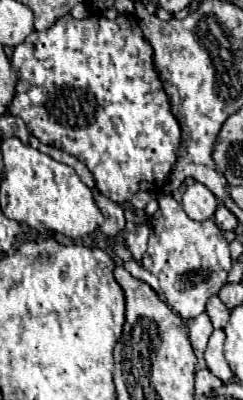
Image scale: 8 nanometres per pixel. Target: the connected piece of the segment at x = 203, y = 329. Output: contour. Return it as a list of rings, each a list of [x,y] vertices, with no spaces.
[[[205,312],[199,314],[197,318],[189,320],[189,340],[191,340],[191,346],[195,350],[205,352],[211,332],[213,332],[213,326],[211,326],[211,320],[209,320],[209,316]]]

